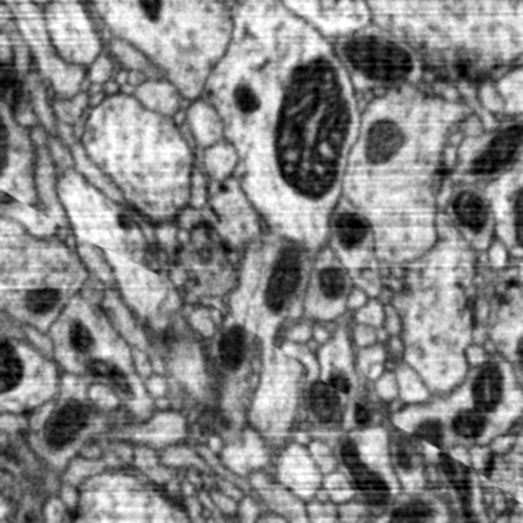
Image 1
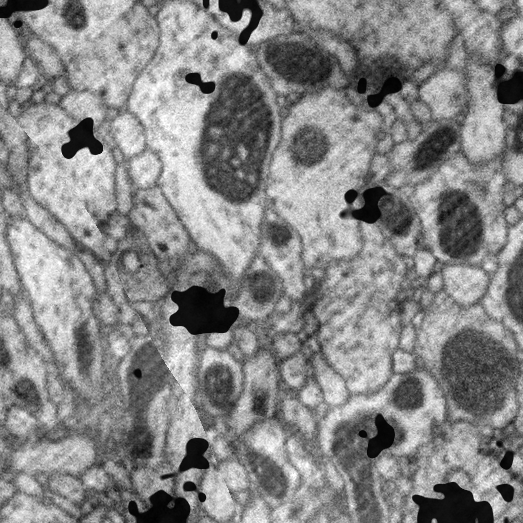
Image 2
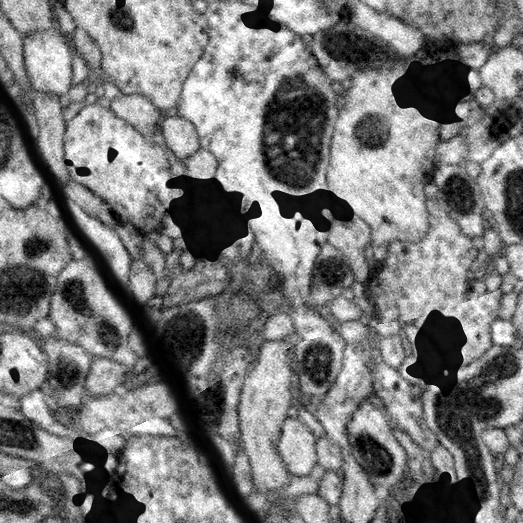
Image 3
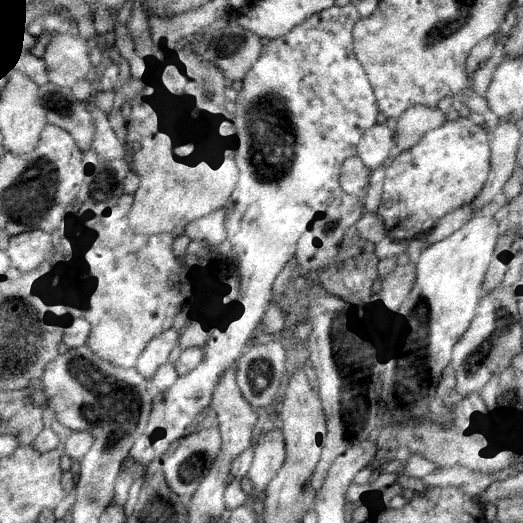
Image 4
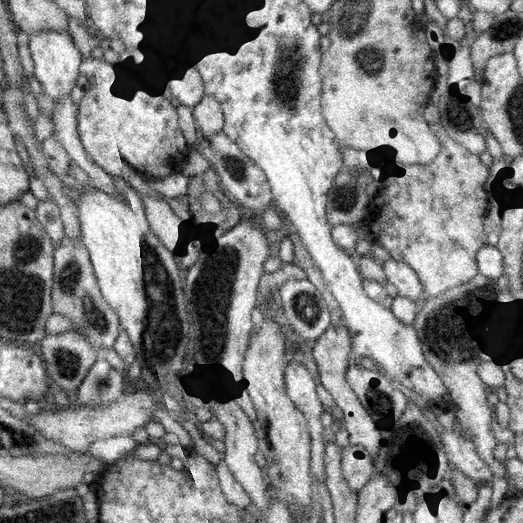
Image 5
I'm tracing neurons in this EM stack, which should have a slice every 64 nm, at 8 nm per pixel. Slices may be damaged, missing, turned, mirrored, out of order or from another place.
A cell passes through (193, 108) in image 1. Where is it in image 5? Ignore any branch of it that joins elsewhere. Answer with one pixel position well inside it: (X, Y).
(187, 84)

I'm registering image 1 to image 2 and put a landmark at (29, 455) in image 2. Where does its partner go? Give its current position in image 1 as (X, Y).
(113, 434)

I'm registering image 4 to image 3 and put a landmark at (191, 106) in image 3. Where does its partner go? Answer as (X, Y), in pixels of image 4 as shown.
(367, 110)

